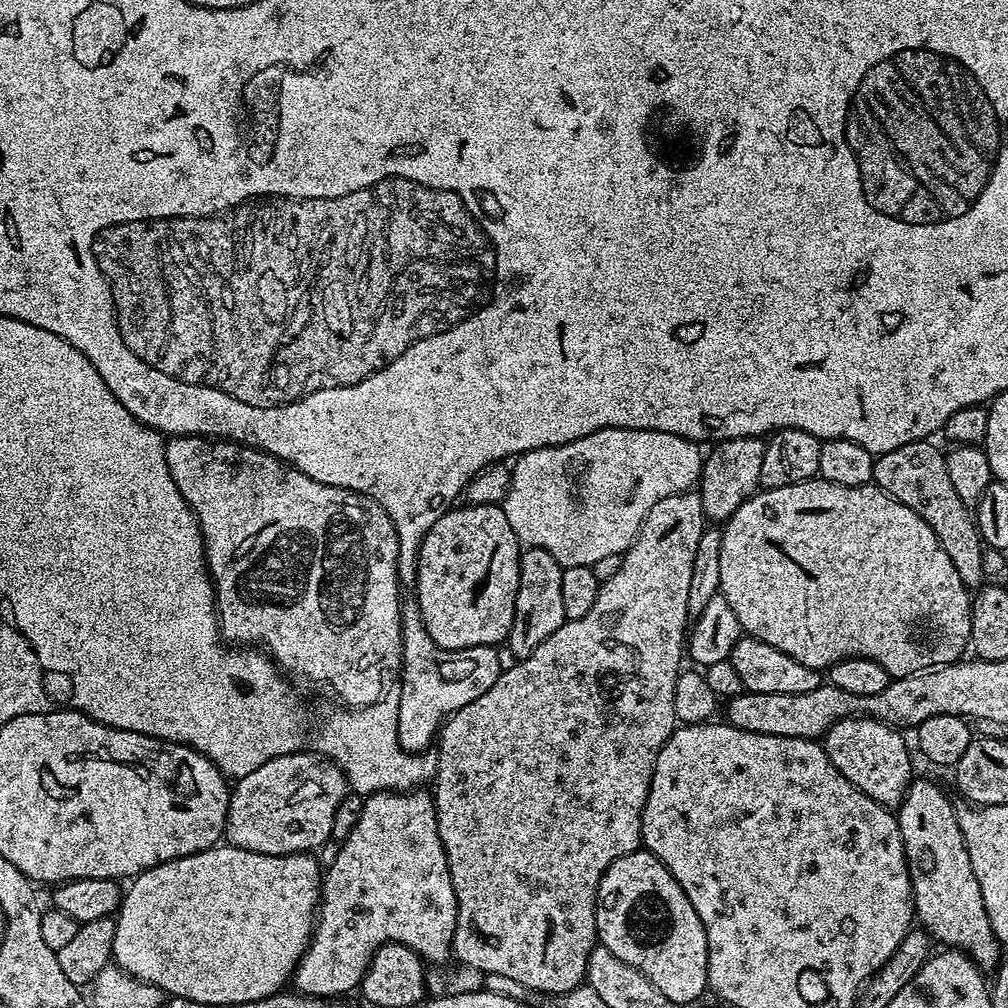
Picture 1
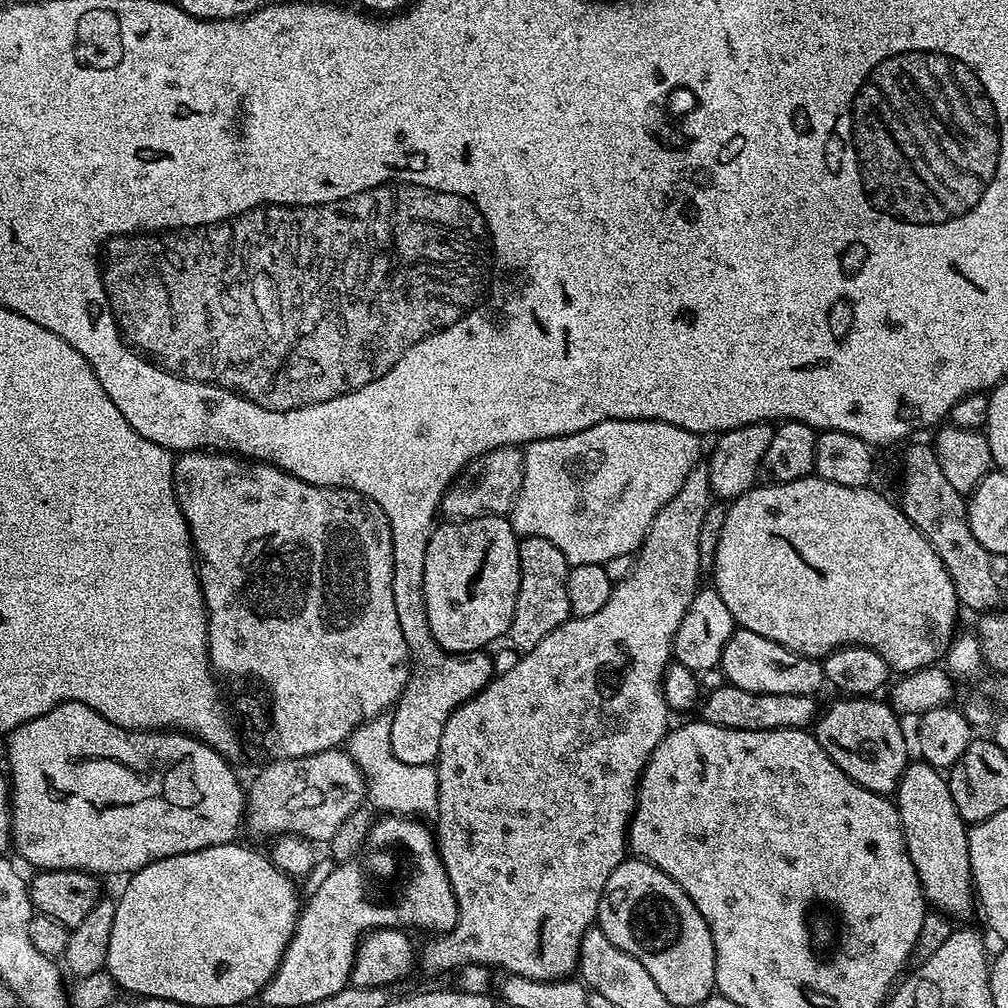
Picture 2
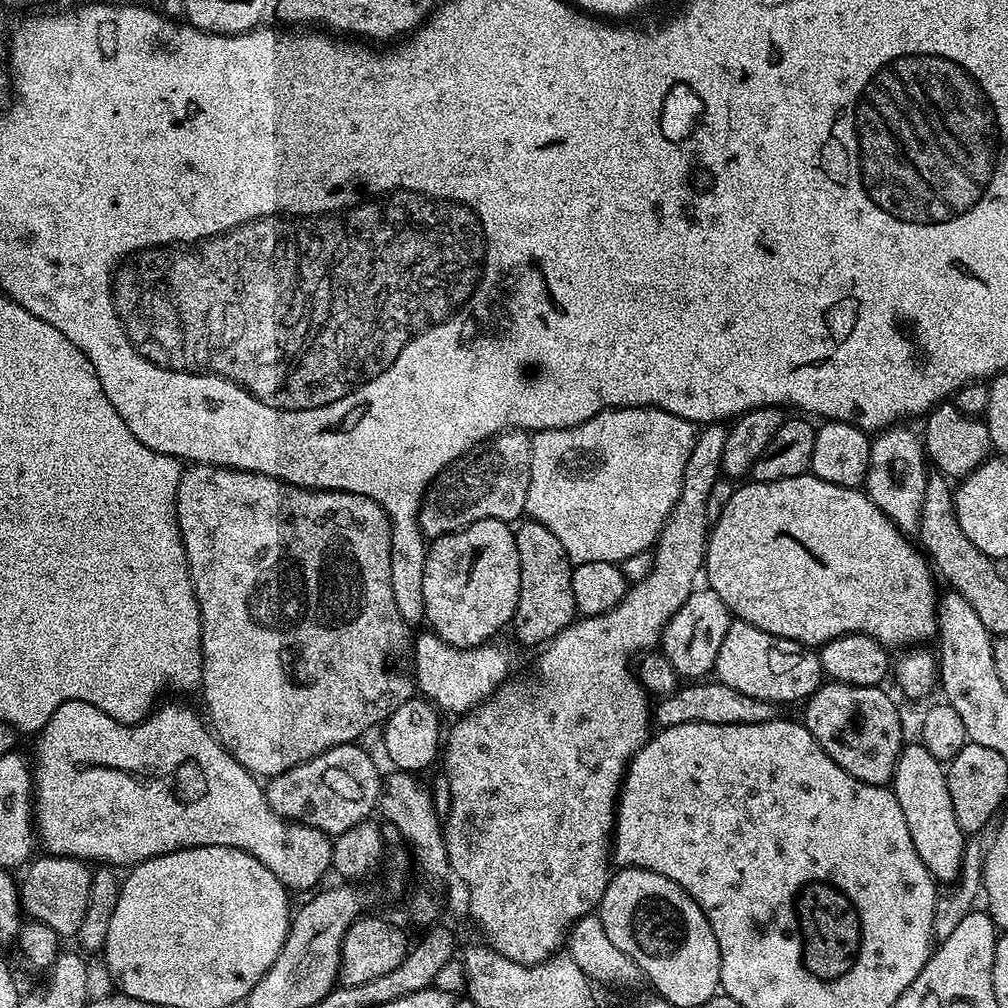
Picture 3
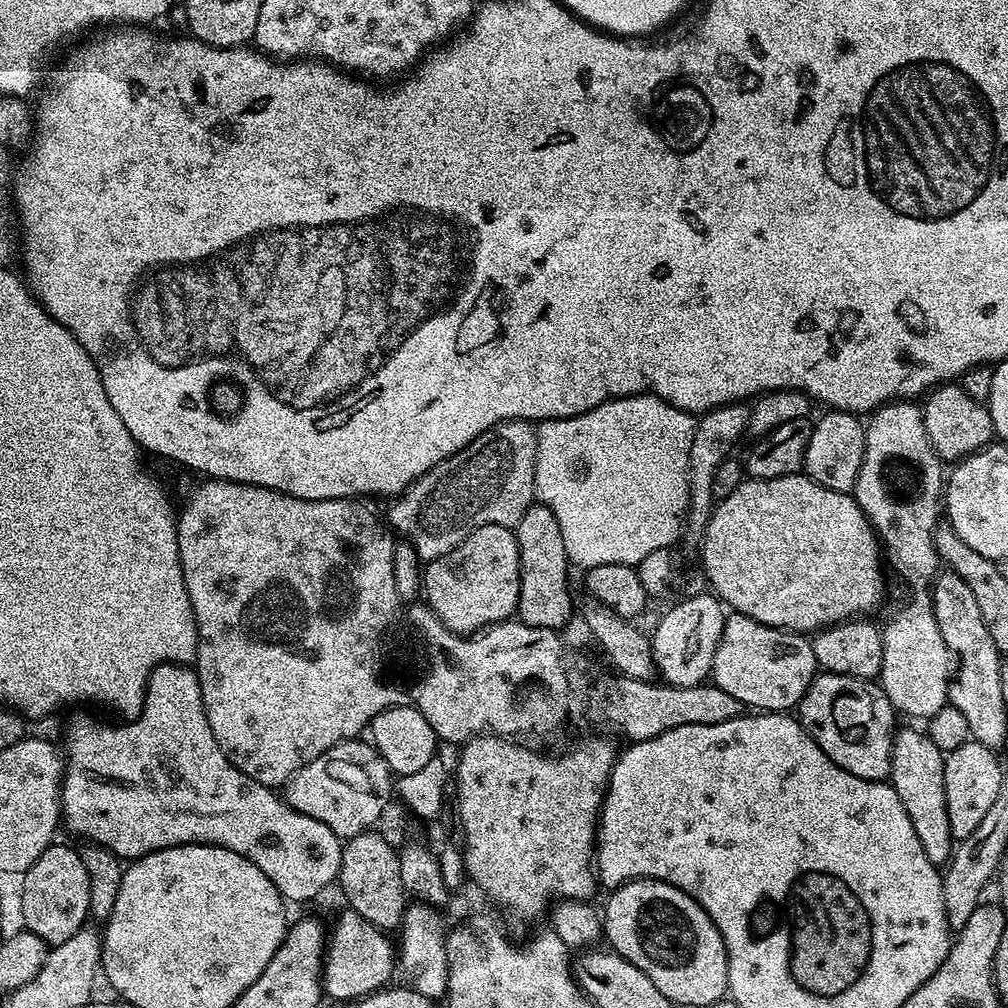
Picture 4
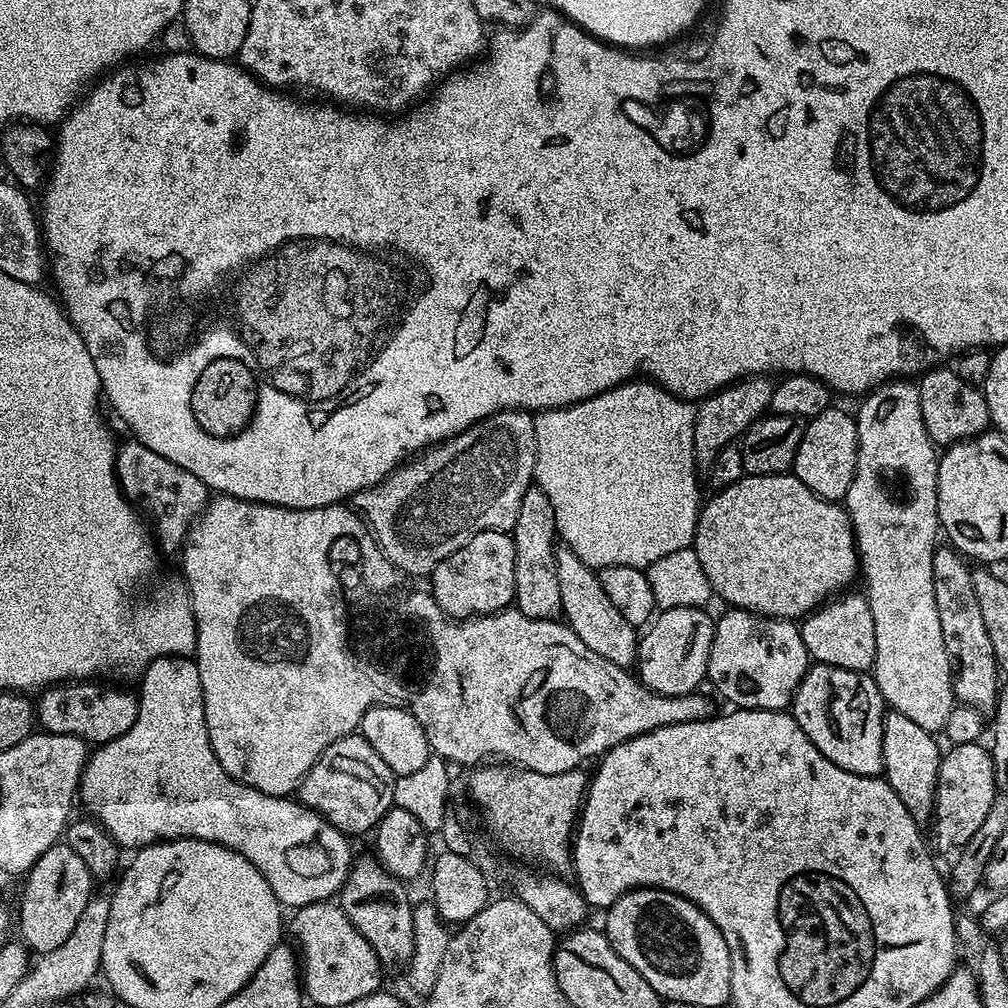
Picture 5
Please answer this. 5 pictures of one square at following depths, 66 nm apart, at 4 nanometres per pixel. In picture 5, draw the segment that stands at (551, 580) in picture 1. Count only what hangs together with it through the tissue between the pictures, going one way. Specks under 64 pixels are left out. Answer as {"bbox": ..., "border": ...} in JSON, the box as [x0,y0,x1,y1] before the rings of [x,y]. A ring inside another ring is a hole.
{"bbox":[510,486,562,620],"border":[[[533,486],[522,494],[522,506],[510,535],[514,542],[515,611],[526,614],[531,620],[557,619],[562,613],[562,594],[558,590],[556,569],[558,533],[554,506],[550,506],[550,498],[546,498],[542,489]]]}

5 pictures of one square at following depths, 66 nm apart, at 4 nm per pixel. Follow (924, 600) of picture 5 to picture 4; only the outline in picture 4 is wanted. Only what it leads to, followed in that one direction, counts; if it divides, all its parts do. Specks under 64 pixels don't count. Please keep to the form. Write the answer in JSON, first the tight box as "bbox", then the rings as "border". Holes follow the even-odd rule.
{"bbox":[854,400,950,718],"border":[[[907,400],[884,404],[867,417],[864,457],[854,495],[886,549],[886,560],[913,588],[912,597],[882,624],[882,670],[878,683],[897,713],[930,718],[948,703],[950,661],[934,618],[930,585],[938,572],[934,538],[942,512],[946,468],[926,434],[921,405]]]}

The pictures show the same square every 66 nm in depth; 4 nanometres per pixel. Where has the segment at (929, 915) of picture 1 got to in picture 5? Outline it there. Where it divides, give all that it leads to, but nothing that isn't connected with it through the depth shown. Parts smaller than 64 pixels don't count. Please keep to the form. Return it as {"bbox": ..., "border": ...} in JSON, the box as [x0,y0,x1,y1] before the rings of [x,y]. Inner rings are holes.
{"bbox":[882,711,942,822],"border":[[[889,711],[882,728],[882,758],[884,759],[883,779],[902,798],[902,806],[917,822],[931,817],[942,748],[936,745],[937,737],[910,722],[906,714]]]}

